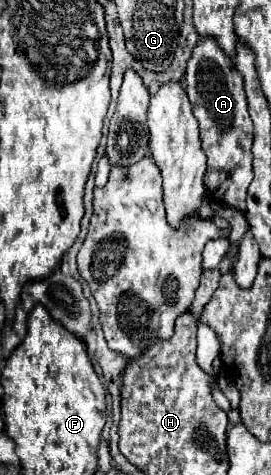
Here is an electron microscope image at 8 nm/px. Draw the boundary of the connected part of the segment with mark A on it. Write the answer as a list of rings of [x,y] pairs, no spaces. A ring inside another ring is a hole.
[[[199,38],[185,72],[187,96],[193,106],[193,114],[199,122],[199,136],[207,154],[205,188],[207,196],[223,206],[245,212],[247,188],[253,180],[253,124],[247,112],[247,98],[243,92],[243,76],[235,70],[229,56],[211,38]]]

